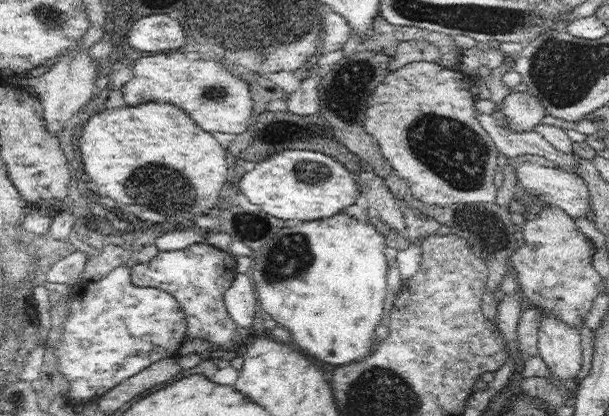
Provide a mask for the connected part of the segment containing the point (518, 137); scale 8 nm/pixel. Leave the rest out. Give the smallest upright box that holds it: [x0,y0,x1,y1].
[477,112,579,173]

